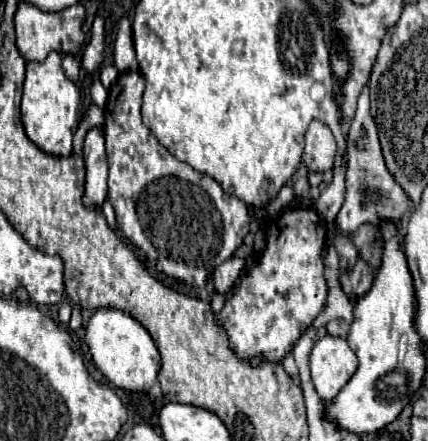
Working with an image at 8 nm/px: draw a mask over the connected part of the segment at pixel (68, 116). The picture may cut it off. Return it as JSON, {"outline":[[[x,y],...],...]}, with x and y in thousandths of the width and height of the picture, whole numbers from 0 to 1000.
{"outline":[[[114,118],[100,141],[68,141],[49,227],[49,272],[68,317],[100,345],[124,354],[161,354],[171,345],[171,311],[185,286],[185,236],[189,213],[175,188],[166,186],[143,159],[143,127]]]}

